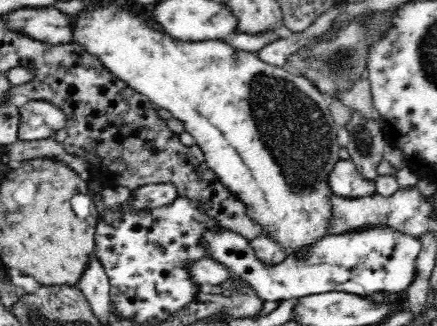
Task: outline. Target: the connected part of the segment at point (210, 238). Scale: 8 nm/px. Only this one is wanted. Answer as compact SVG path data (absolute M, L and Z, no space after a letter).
M389 227L325 236L317 240L305 256L285 257L277 266L266 266L259 261L250 241L228 229L205 232L202 243L209 249L209 257L225 265L233 276L247 282L263 302L296 300L323 292L349 292L371 297L382 291L387 297L401 298L415 280L416 260L421 252L421 240Z

